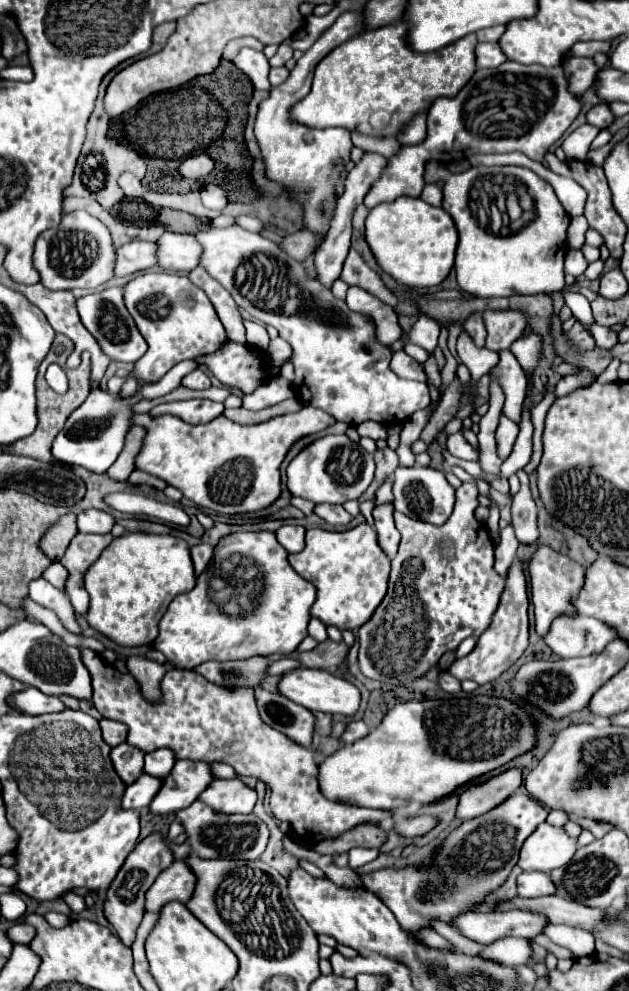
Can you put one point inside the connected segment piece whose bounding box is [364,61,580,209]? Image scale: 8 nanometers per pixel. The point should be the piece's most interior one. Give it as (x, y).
(527, 108)

